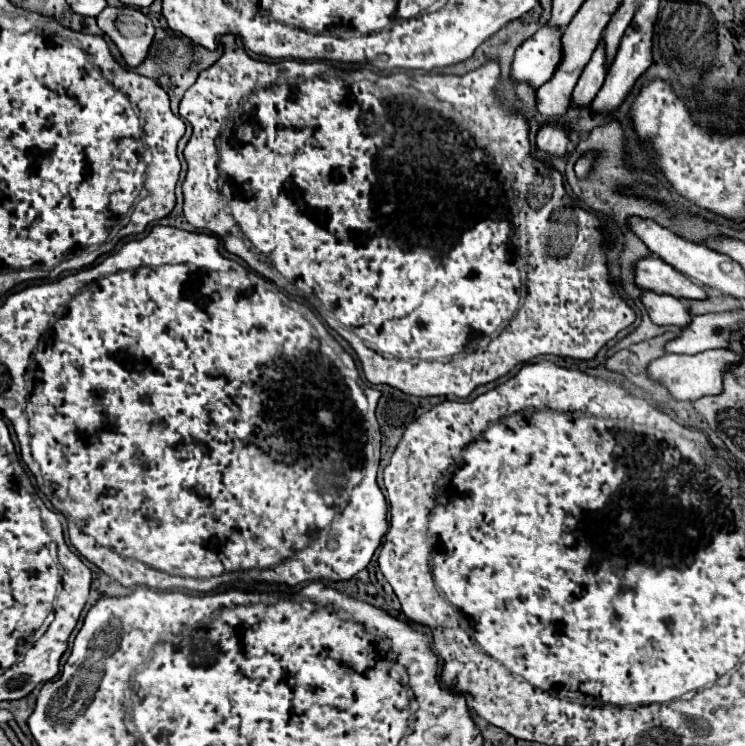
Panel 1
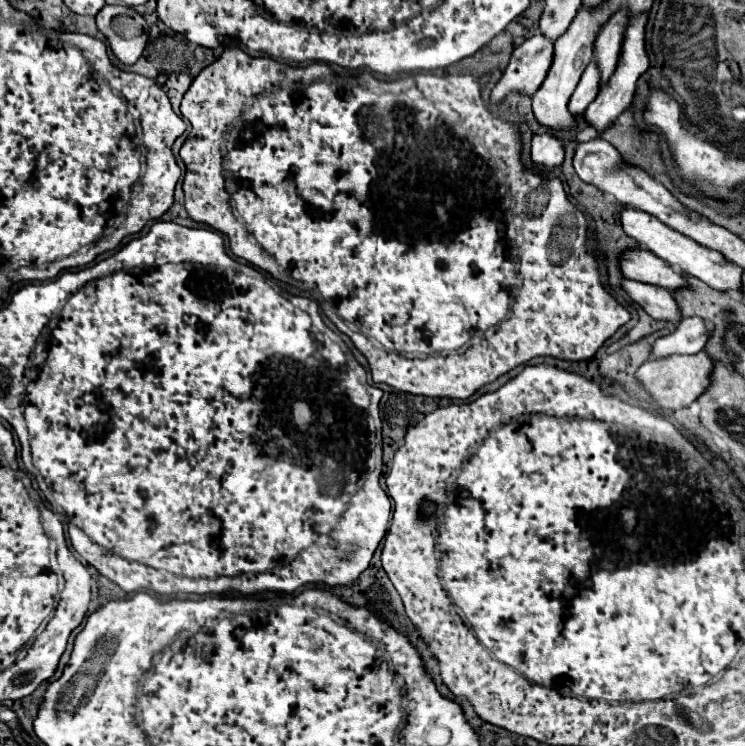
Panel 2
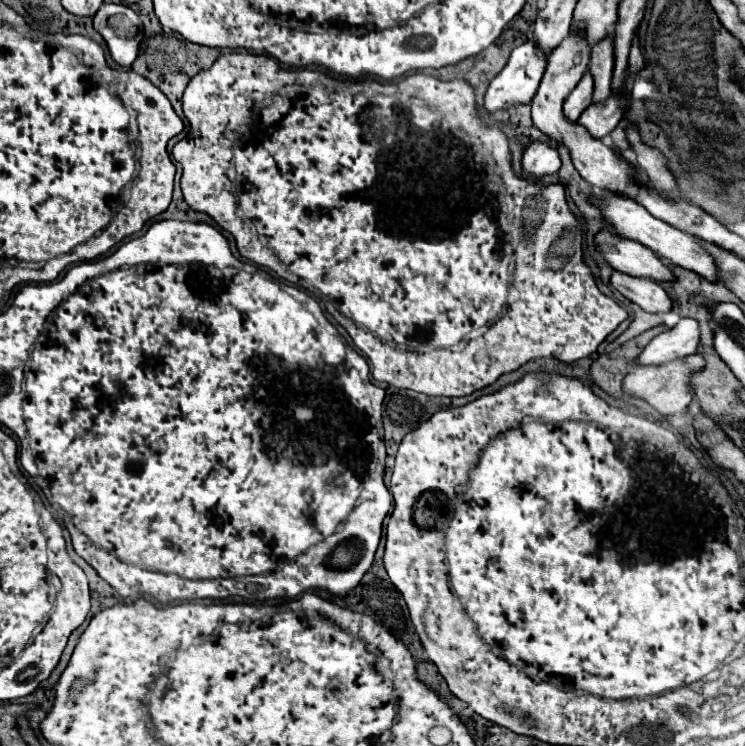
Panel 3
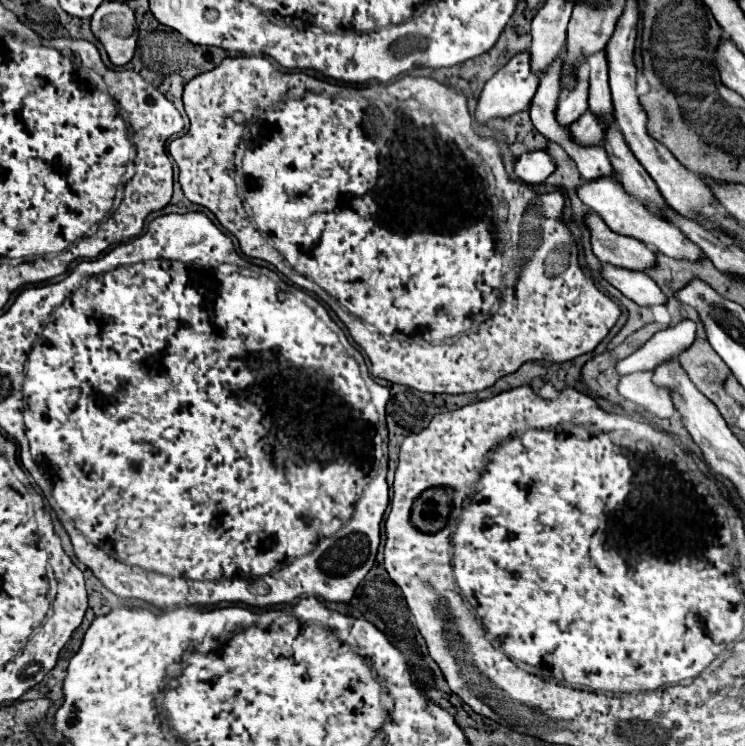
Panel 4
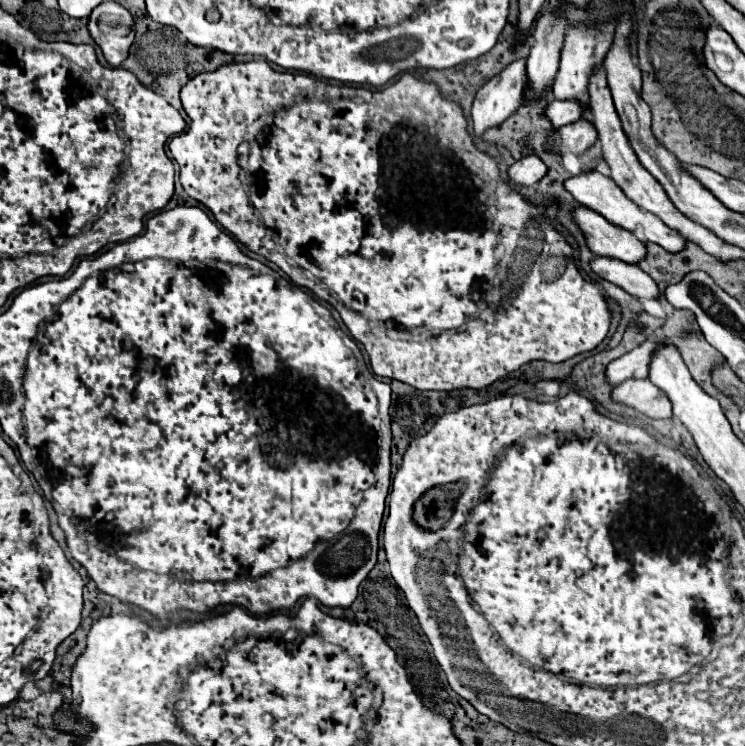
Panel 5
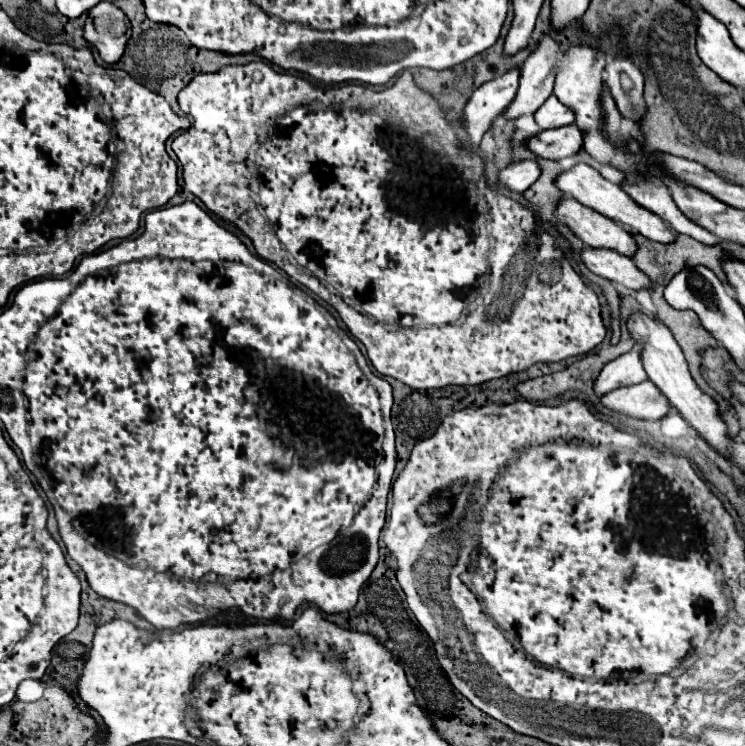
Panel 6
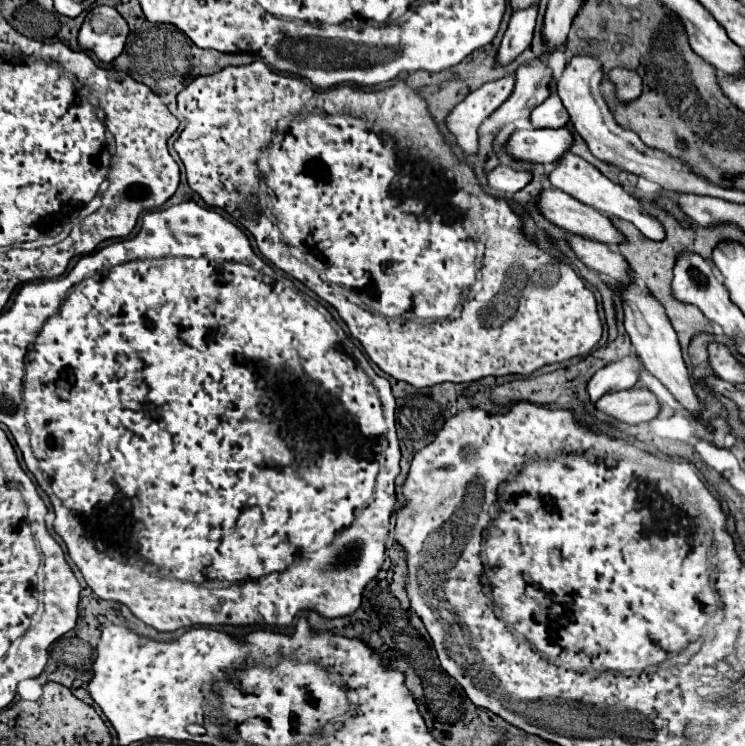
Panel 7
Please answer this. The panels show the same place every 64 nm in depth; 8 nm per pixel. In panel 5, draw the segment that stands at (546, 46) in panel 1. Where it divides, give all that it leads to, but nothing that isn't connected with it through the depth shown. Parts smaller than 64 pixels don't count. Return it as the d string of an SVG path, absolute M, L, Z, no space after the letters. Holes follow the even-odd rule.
M516 60L500 74L490 78L476 92L472 102L474 136L482 136L488 128L498 126L512 112L516 112L524 100L526 86L526 60Z

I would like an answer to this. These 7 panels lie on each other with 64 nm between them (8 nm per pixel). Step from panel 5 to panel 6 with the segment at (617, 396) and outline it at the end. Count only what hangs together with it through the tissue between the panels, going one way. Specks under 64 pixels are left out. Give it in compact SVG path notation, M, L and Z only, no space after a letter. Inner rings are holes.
M650 380L616 388L604 394L600 400L606 408L638 420L660 420L668 412L668 400Z

